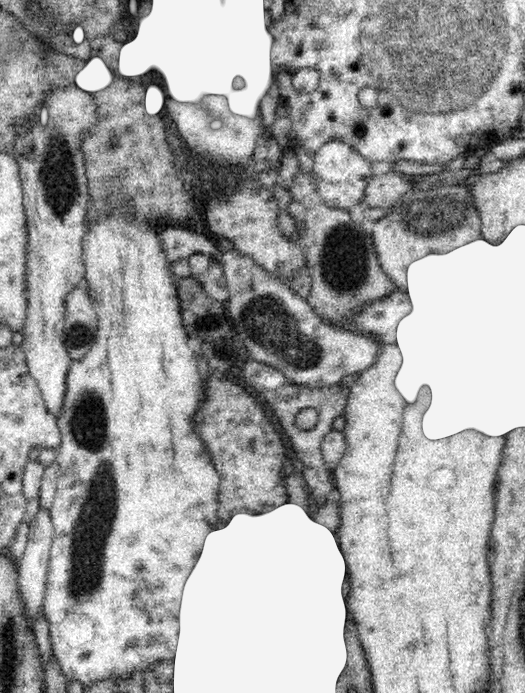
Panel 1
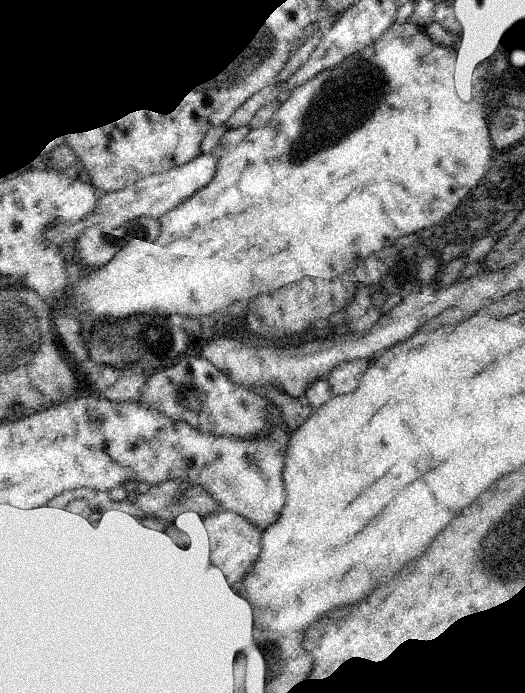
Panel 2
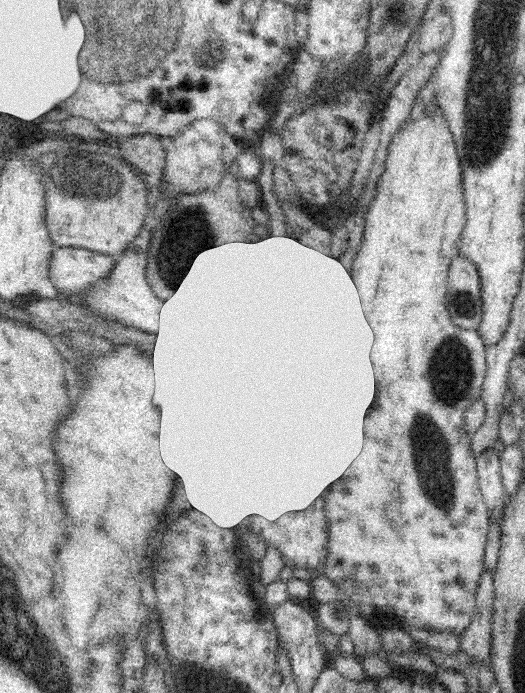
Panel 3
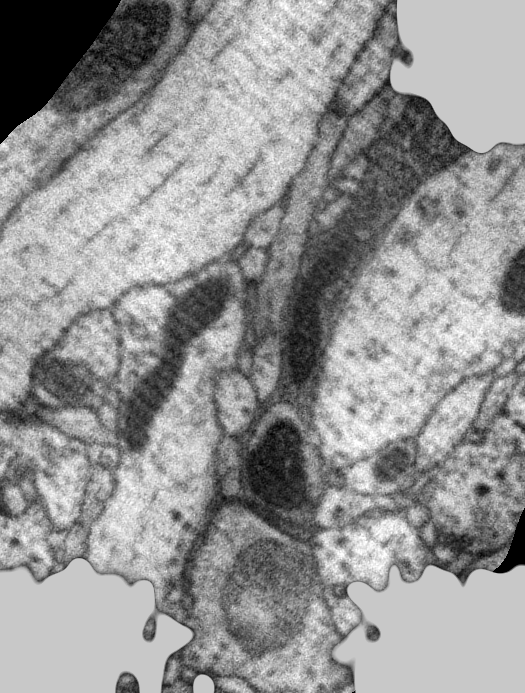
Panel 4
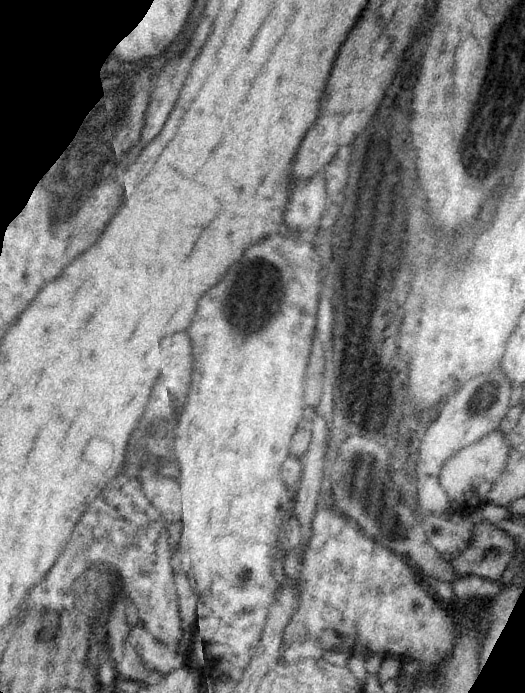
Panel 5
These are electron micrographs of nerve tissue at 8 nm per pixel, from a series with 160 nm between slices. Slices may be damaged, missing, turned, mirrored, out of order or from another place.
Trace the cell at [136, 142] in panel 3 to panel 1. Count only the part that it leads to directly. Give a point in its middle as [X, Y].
[382, 193]

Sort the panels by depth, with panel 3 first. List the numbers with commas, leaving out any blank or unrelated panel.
3, 1, 2, 4, 5

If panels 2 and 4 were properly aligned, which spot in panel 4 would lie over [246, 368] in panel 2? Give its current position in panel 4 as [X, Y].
[257, 334]

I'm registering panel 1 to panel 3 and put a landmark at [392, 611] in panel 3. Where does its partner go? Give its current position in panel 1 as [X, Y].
[140, 637]

